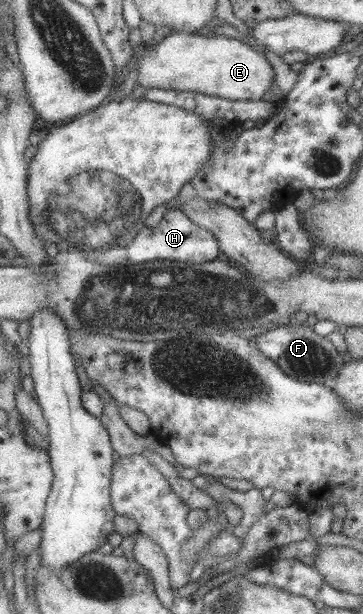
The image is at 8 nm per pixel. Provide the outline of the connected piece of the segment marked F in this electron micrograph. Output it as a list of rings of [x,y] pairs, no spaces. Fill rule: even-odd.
[[[285,323],[285,325],[273,327],[255,335],[255,344],[259,352],[275,362],[277,368],[288,377],[293,377],[296,381],[317,383],[327,388],[333,388],[336,385],[336,378],[344,364],[331,342],[326,337],[317,335],[304,323],[301,325]]]

